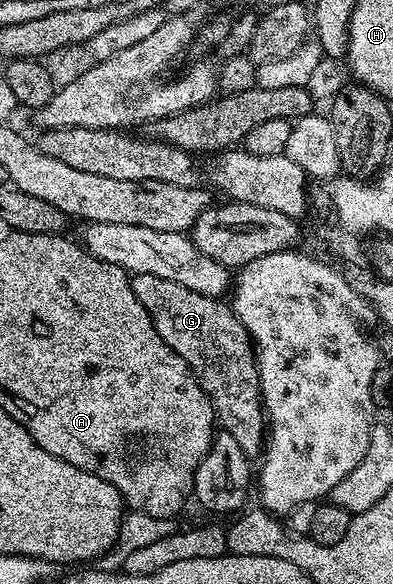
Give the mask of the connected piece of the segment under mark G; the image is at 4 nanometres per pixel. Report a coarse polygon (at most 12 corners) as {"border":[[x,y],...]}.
{"border":[[141,273],[160,338],[249,459],[266,441],[254,346],[223,300]]}

